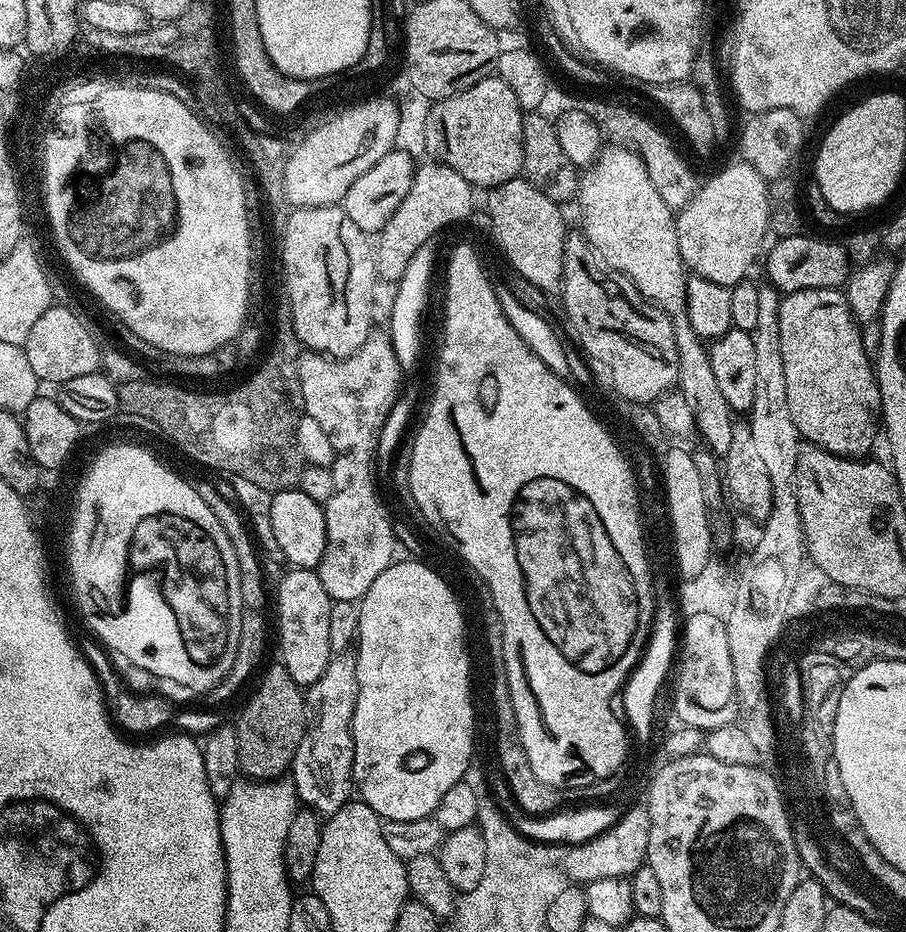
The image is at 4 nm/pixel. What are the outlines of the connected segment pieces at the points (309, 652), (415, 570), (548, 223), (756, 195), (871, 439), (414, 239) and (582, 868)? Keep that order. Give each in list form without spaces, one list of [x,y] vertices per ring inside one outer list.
[[[292,568],[276,588],[276,616],[280,619],[280,656],[284,669],[301,686],[318,682],[334,655],[330,646],[330,610],[333,600],[322,586],[319,571]]]
[[[401,559],[394,562],[366,590],[360,606],[360,631],[358,643],[354,648],[357,666],[357,700],[356,709],[353,710],[352,734],[353,734],[353,781],[355,791],[359,799],[369,804],[375,810],[381,821],[397,820],[398,822],[410,822],[418,818],[426,818],[435,813],[438,802],[446,795],[446,790],[463,780],[463,760],[468,760],[468,739],[470,739],[470,725],[472,712],[468,712],[468,680],[466,679],[466,665],[464,664],[464,648],[460,649],[460,615],[456,613],[452,605],[452,594],[449,587],[444,588],[441,580],[437,580],[428,567],[421,568],[420,560]]]
[[[517,178],[514,180],[507,180],[497,186],[497,188],[491,189],[487,193],[488,196],[488,220],[492,223],[492,236],[496,239],[498,247],[504,251],[504,256],[508,259],[508,264],[525,280],[528,284],[533,284],[540,292],[556,292],[559,293],[564,286],[564,237],[566,235],[566,229],[564,229],[564,216],[562,213],[561,205],[554,203],[550,198],[546,198],[546,194],[542,194],[542,190],[538,190],[538,186],[534,186],[527,178]]]
[[[737,161],[714,175],[705,185],[703,183],[685,207],[677,211],[674,218],[675,237],[678,238],[679,254],[683,258],[685,267],[693,275],[724,287],[732,287],[749,275],[748,270],[756,258],[759,259],[762,242],[765,236],[767,238],[769,231],[768,182],[764,176],[747,164],[747,161]]]
[[[837,287],[789,292],[780,301],[778,322],[788,405],[800,436],[839,456],[867,457],[876,440],[876,428],[878,432],[882,424],[880,387],[861,325],[853,318],[843,291]]]
[[[439,162],[427,163],[417,167],[410,194],[402,198],[402,206],[394,210],[390,222],[386,222],[386,226],[378,233],[374,255],[376,275],[381,281],[400,281],[418,246],[433,239],[437,235],[435,232],[442,231],[447,224],[456,224],[472,212],[473,185],[468,184],[466,178],[462,178],[462,174],[450,166]]]
[[[647,807],[632,808],[623,813],[623,816],[612,828],[608,828],[600,836],[594,837],[583,844],[573,844],[566,852],[567,879],[589,884],[598,878],[631,877],[633,872],[640,869],[645,863],[650,842],[650,818]]]

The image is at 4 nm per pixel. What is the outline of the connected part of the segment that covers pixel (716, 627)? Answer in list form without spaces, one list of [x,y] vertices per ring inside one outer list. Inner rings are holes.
[[[710,613],[694,614],[683,621],[682,639],[678,644],[678,663],[674,668],[674,676],[675,672],[676,716],[688,727],[685,729],[699,730],[701,733],[706,734],[711,728],[721,728],[737,719],[736,682],[725,621]]]

